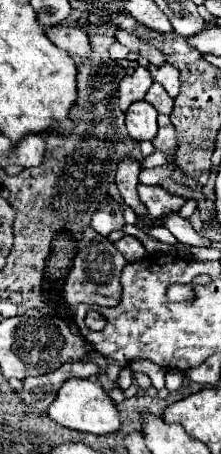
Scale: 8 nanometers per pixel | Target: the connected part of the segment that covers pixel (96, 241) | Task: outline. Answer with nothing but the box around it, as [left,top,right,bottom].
[64,227,124,307]

